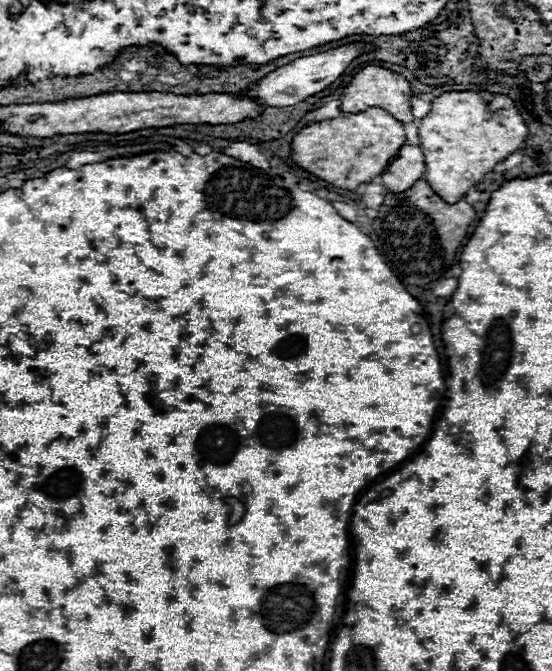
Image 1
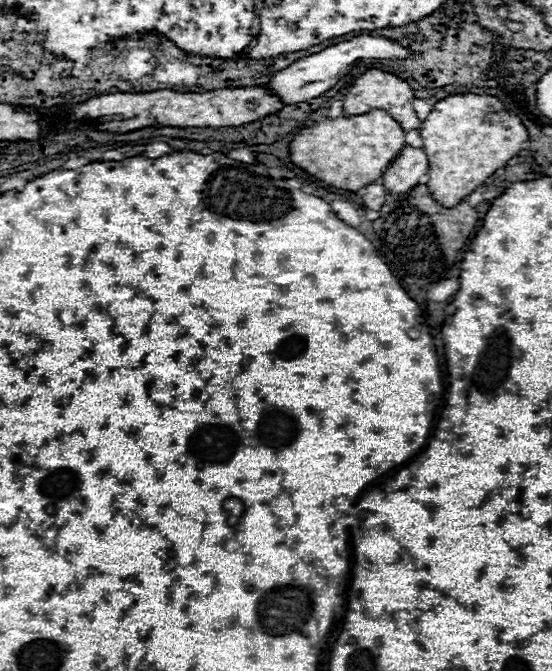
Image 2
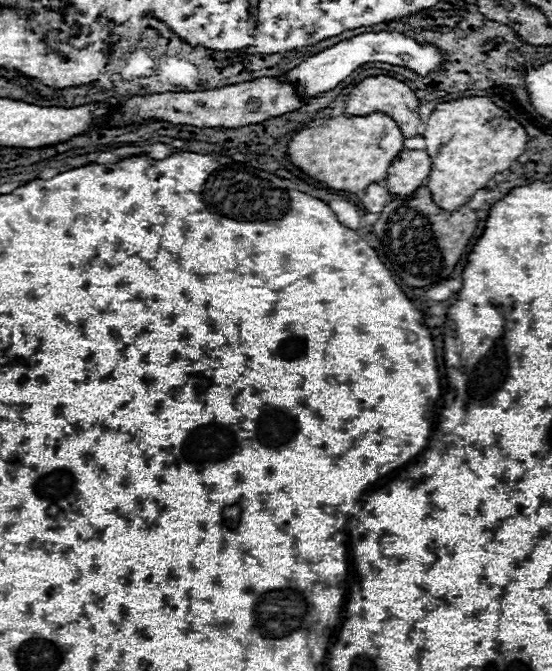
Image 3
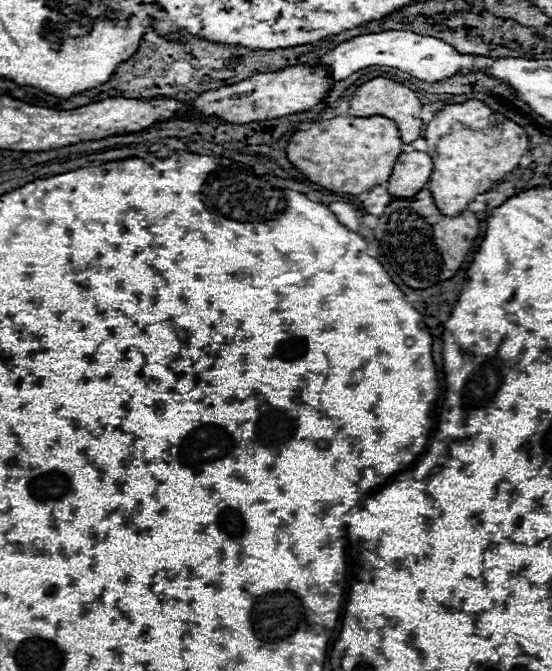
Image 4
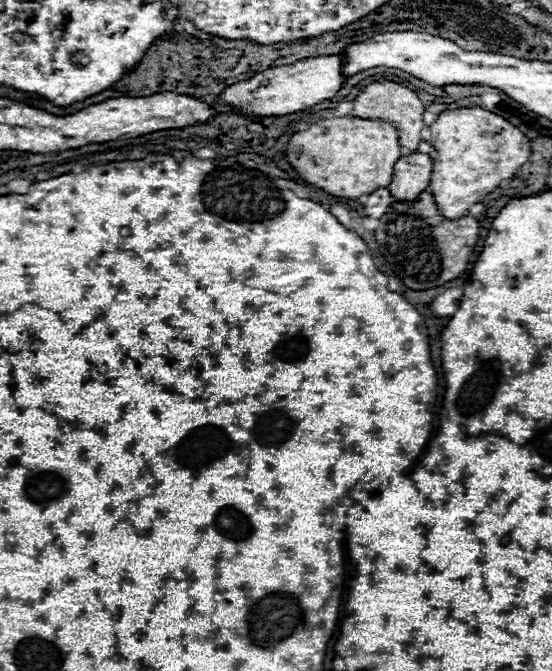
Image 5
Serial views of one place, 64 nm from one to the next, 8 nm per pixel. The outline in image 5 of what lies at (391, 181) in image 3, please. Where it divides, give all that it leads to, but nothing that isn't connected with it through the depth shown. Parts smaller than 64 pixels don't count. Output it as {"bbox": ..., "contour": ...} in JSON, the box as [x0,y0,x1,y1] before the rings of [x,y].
{"bbox":[388,152,432,200],"contour":[[[414,152],[402,156],[394,166],[388,190],[396,200],[414,200],[418,198],[420,192],[428,188],[430,174],[432,174],[432,158],[428,158],[428,154]]]}

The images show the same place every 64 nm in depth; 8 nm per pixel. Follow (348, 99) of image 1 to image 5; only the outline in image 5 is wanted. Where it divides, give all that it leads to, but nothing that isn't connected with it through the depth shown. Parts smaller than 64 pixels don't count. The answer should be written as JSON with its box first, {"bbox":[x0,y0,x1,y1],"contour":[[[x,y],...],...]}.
{"bbox":[350,82,424,152],"contour":[[[372,82],[368,84],[364,90],[360,90],[360,94],[354,98],[354,108],[350,112],[352,116],[358,116],[358,118],[374,118],[374,120],[384,120],[384,122],[390,122],[396,126],[398,130],[398,138],[400,138],[400,144],[410,148],[412,152],[416,152],[416,146],[418,142],[422,140],[420,132],[424,128],[422,124],[422,114],[424,114],[424,104],[422,100],[416,96],[416,92],[408,90],[406,86],[402,84],[396,84],[396,82]]]}

